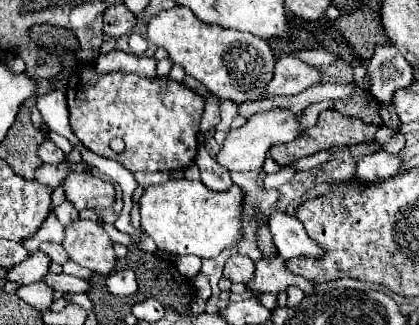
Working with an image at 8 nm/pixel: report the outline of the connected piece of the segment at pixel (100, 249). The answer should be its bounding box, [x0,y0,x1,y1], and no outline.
[62,220,116,274]

